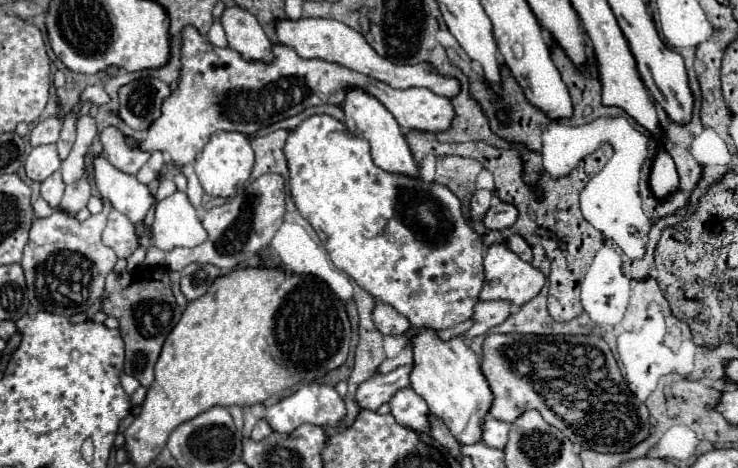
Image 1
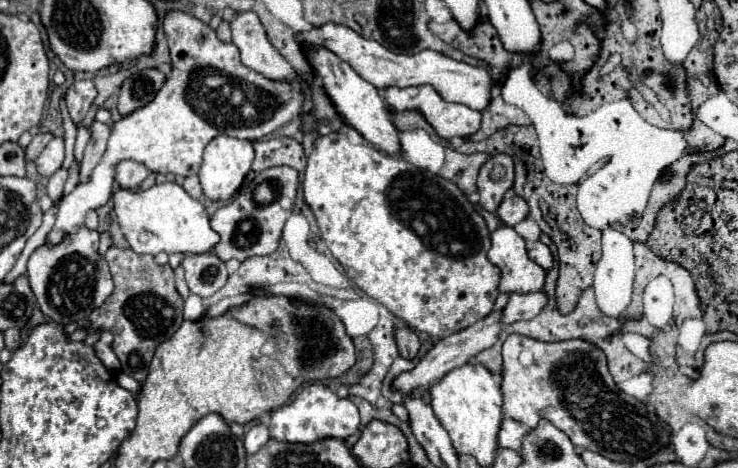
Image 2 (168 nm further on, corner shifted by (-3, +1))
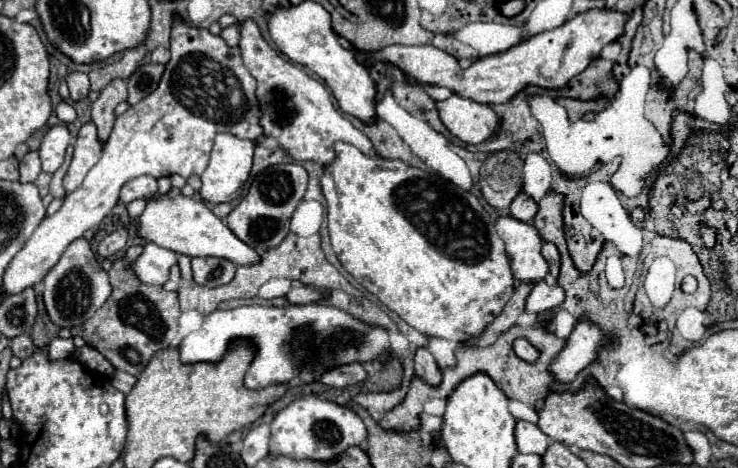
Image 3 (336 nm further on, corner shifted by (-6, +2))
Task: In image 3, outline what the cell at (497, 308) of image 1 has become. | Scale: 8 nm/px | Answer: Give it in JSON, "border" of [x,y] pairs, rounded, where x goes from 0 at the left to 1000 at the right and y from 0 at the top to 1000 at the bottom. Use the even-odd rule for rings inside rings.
{"border":[[[732,600],[732,605],[726,605],[726,613],[721,618],[721,626],[713,639],[713,665],[734,669],[743,660],[753,660],[764,647],[764,639],[767,639],[767,626],[756,605],[743,609],[740,600]]]}

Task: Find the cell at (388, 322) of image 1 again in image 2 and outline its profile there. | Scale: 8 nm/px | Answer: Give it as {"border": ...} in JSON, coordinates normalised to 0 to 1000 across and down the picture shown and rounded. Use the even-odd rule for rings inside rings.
{"border":[[[554,697],[549,701],[538,701],[535,705],[535,731],[538,731],[538,744],[541,744],[541,756],[546,765],[562,765],[565,748],[568,748],[568,722],[565,722],[565,709]]]}

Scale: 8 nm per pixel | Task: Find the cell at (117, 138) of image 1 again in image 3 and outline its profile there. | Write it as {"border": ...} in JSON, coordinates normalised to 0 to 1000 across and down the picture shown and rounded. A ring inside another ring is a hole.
{"border":[[[192,374],[192,378],[184,378],[184,382],[173,387],[163,408],[163,429],[168,438],[173,438],[182,425],[203,429],[209,421],[214,421],[214,395],[211,395],[211,382],[201,378],[201,374]]]}

